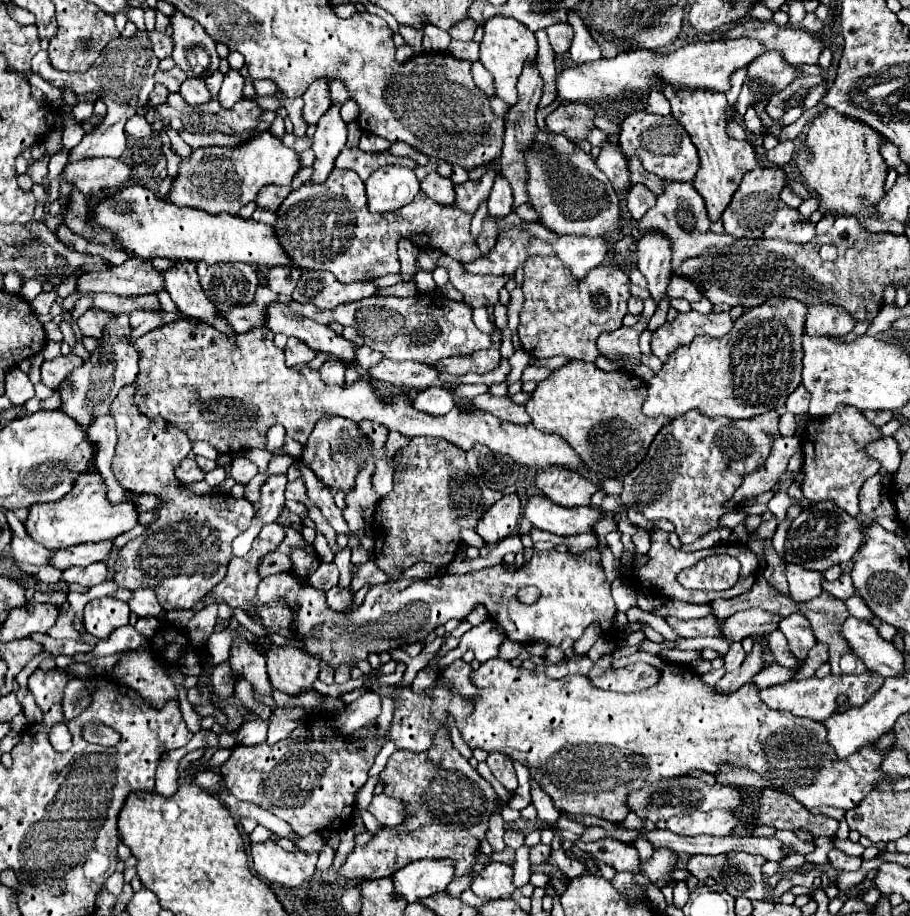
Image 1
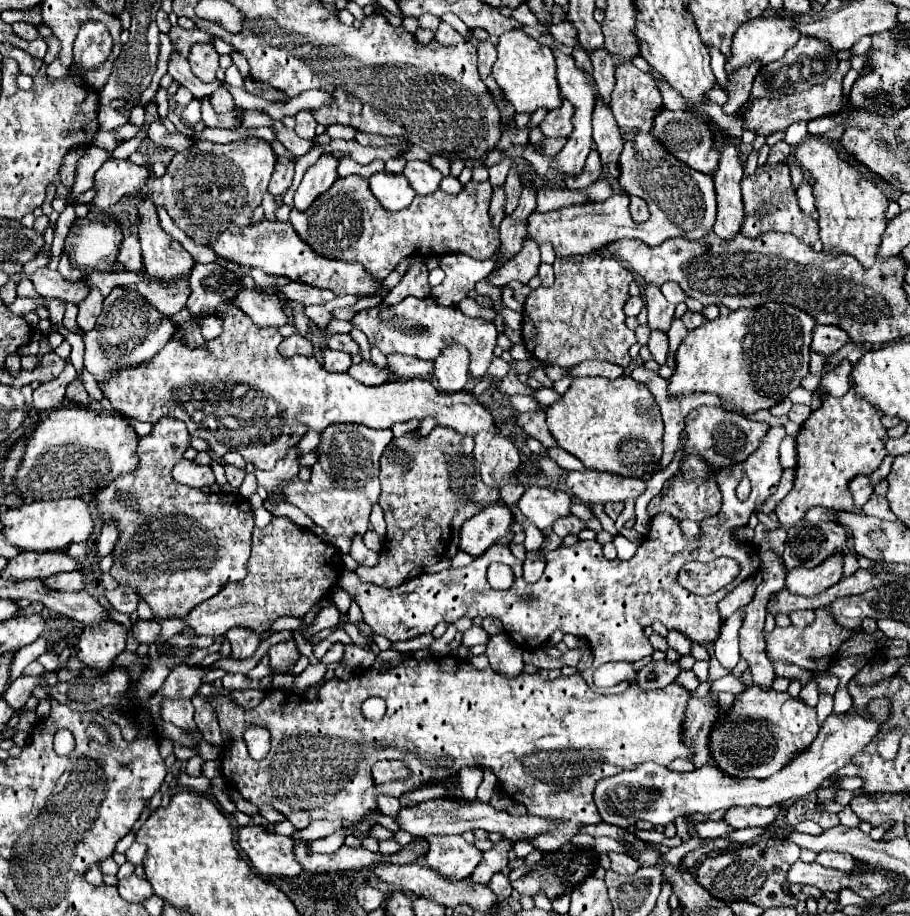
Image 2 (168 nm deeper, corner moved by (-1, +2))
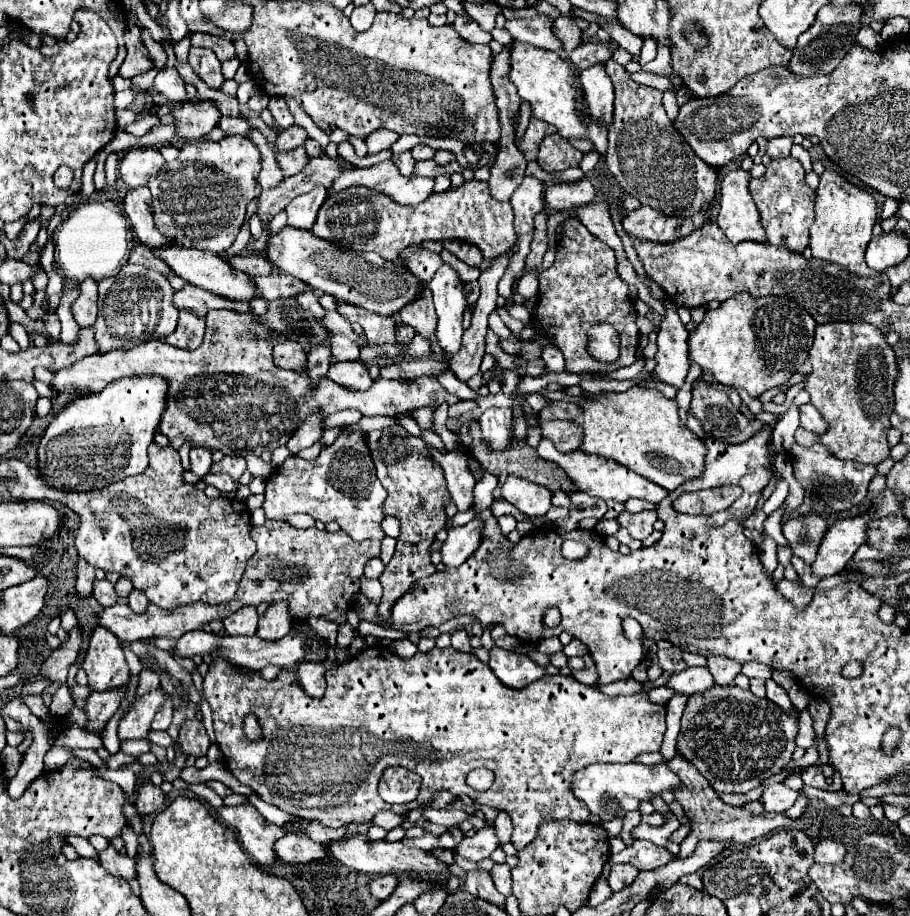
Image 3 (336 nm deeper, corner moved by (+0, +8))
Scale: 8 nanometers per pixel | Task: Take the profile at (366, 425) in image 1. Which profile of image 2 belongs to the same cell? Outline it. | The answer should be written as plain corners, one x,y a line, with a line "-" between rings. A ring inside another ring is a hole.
412,420
408,423
397,423
391,427
394,437
398,438
404,436
405,434
413,431
419,425
418,420

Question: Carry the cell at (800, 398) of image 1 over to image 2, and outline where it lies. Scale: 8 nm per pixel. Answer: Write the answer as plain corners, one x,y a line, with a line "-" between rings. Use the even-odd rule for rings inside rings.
802,403
792,405
792,409
790,409
790,413
788,413
790,421
794,421
794,423
798,423
798,425
802,425
802,423
808,419
808,415
810,415
810,407
808,407
808,405
802,405

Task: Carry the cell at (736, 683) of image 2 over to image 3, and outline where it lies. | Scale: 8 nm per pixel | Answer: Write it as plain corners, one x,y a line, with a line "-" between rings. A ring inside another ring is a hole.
689,667
679,673
671,673
667,687
673,689
675,695
695,695
711,689
715,685
713,675
707,667

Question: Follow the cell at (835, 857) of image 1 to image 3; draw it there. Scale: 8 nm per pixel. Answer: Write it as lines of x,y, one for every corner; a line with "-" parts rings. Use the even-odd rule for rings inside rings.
823,839
815,845
815,863
839,863
845,857
845,845
839,841

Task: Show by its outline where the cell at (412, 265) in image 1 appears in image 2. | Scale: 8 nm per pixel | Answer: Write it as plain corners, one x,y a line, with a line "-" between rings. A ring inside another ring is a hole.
410,257
408,271
404,273
402,281
400,281
394,289
386,291
384,303
396,305
396,303
400,303
404,297
408,297
408,295
414,295
414,297
428,297
428,295
430,295
428,269
426,269
422,257

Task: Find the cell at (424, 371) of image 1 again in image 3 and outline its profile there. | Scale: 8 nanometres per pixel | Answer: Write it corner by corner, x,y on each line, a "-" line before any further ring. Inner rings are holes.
361,361
335,363
329,367
325,377
333,383
341,383
341,387
351,387
355,391
367,391
373,383
373,379
367,373
367,367

